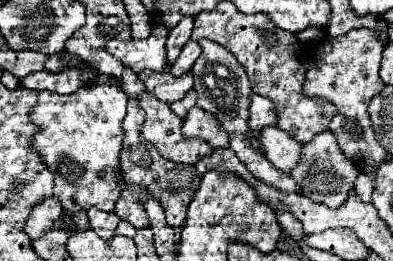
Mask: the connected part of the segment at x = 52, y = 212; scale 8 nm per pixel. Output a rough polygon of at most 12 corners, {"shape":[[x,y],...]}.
{"shape":[[54,195],[36,203],[26,219],[30,241],[52,229],[62,215]]}

